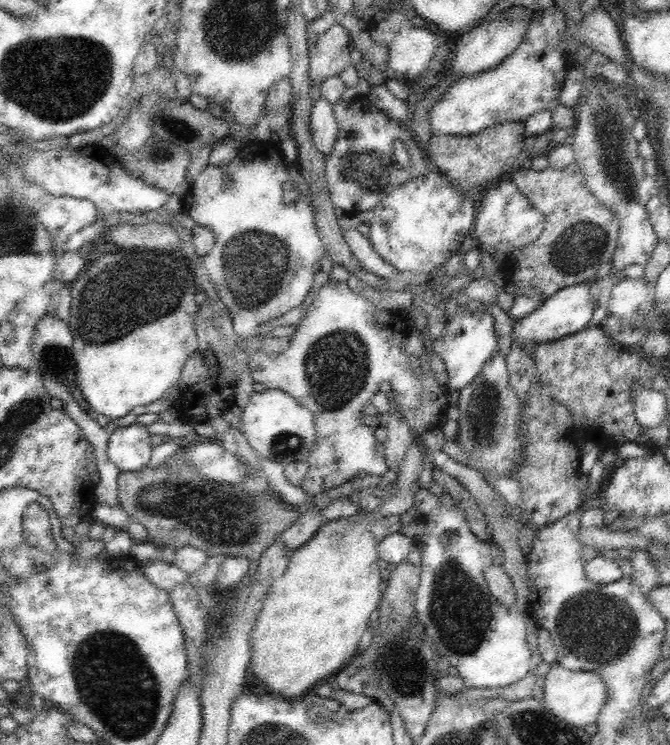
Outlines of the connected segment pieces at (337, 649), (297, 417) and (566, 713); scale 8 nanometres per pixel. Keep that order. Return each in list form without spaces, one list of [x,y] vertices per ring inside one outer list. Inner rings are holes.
[[[414,434],[410,446],[404,454],[402,464],[398,464],[400,475],[396,485],[398,490],[391,491],[384,502],[372,512],[358,512],[351,517],[341,517],[324,521],[312,538],[290,554],[285,573],[270,584],[264,606],[258,613],[252,631],[250,632],[250,662],[251,670],[258,680],[269,689],[269,694],[280,695],[290,699],[290,696],[302,696],[314,690],[314,686],[331,680],[334,675],[346,666],[354,654],[357,654],[358,644],[362,634],[367,632],[366,624],[370,622],[370,614],[378,608],[382,598],[380,590],[380,569],[377,544],[372,534],[370,524],[386,516],[400,516],[413,506],[415,485],[423,471],[425,453],[424,446]]]
[[[274,388],[262,393],[254,392],[250,396],[242,412],[240,429],[262,462],[271,460],[284,465],[294,461],[308,462],[316,442],[314,416],[290,394]]]
[[[552,664],[546,673],[542,702],[554,716],[574,726],[589,727],[596,723],[606,698],[602,675],[596,671],[568,670],[558,664]]]

